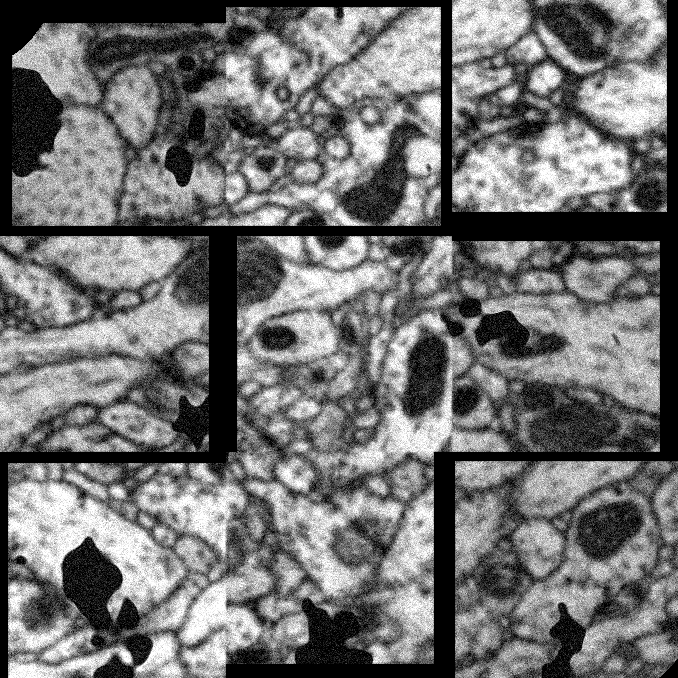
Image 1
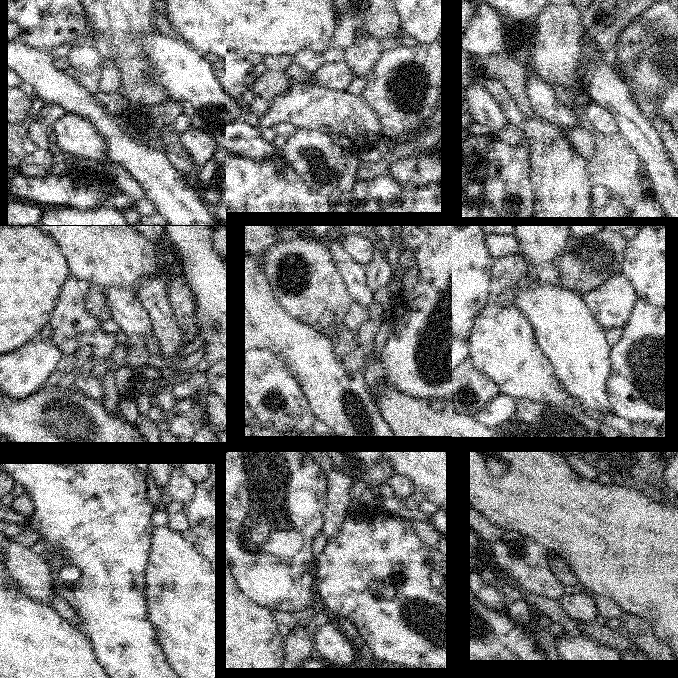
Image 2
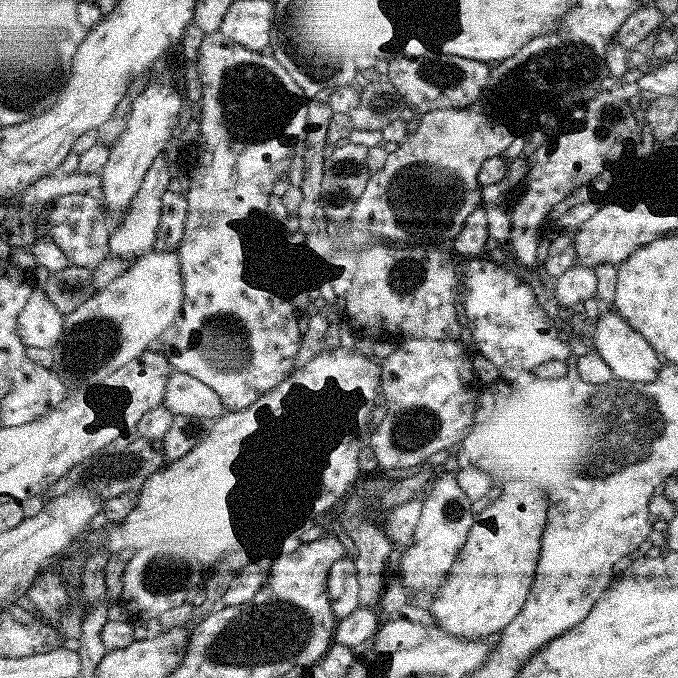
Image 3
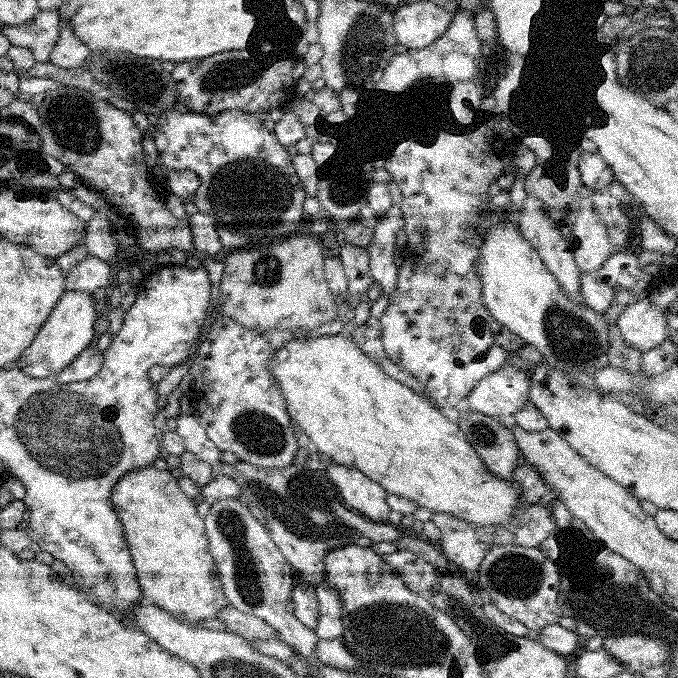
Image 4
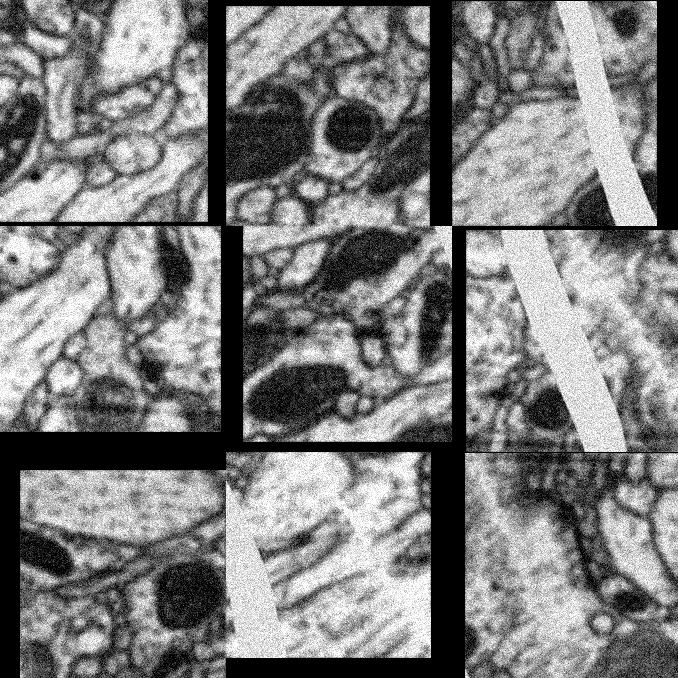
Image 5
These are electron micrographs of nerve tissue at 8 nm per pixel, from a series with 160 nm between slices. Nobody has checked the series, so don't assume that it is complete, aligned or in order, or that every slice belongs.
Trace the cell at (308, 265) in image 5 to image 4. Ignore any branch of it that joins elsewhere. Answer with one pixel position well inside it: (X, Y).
(370, 498)

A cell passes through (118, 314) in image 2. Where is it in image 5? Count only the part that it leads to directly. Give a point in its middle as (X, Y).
(638, 497)

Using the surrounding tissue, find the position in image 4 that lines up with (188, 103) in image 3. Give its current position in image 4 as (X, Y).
(489, 103)

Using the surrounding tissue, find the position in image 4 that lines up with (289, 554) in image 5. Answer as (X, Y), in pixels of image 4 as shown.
(156, 590)

